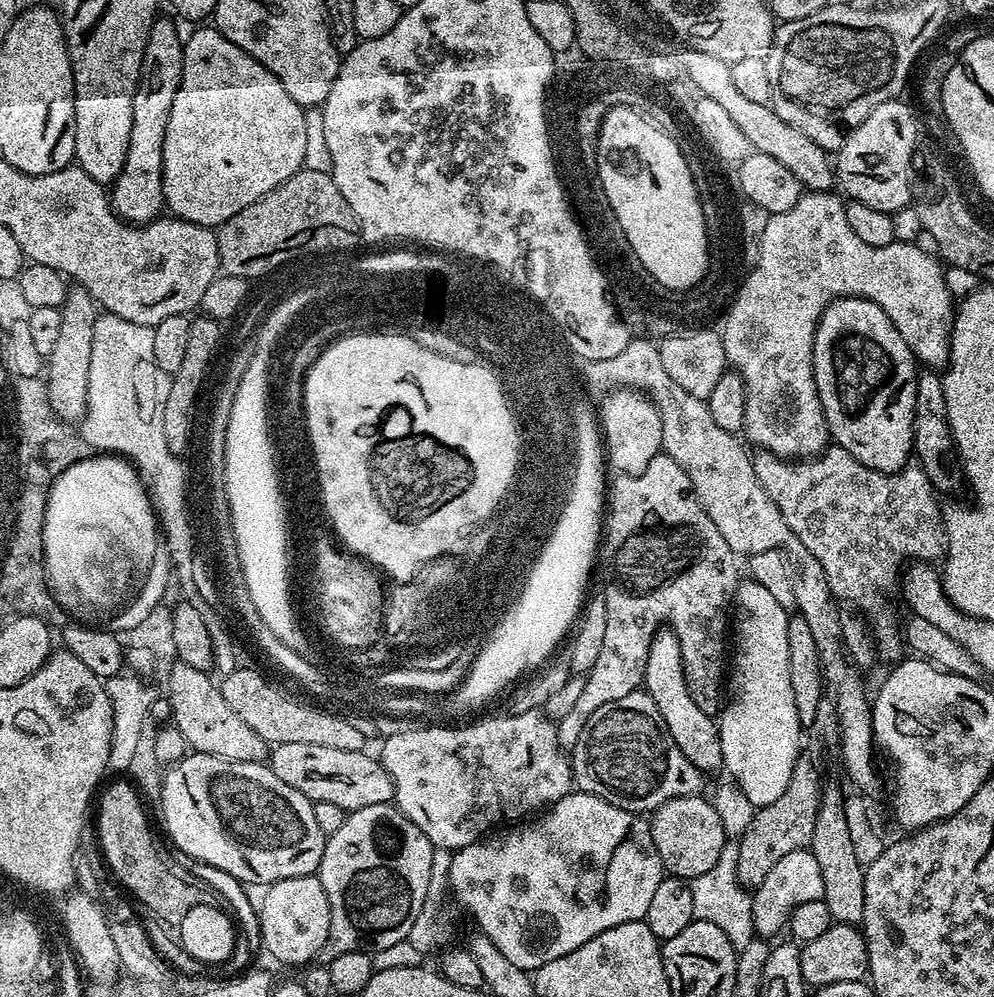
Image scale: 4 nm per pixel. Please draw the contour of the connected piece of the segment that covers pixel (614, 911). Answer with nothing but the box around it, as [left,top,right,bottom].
[448,790,662,974]

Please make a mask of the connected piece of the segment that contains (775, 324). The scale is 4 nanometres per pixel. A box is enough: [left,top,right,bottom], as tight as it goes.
[722,191,958,462]

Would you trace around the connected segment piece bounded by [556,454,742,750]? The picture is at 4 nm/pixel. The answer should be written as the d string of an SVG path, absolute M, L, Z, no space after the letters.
M661 454L650 458L650 466L646 466L646 470L642 470L642 474L634 474L633 476L617 475L616 481L611 481L610 487L606 492L606 519L602 524L602 555L599 557L598 564L604 567L604 589L602 595L606 602L606 635L602 641L602 651L598 654L598 662L594 662L594 666L589 668L586 673L586 686L579 699L576 699L574 707L567 712L565 717L558 720L556 725L556 733L558 734L558 742L561 748L570 750L578 742L578 734L582 734L582 726L586 726L586 718L590 718L590 714L594 714L594 710L598 710L598 706L606 706L606 702L614 702L618 698L626 698L626 694L637 691L643 685L644 671L646 670L646 662L648 661L648 651L650 650L650 642L653 636L660 631L661 627L667 625L671 628L672 633L678 638L680 649L682 650L682 666L684 673L688 679L688 689L690 690L690 698L694 698L695 704L701 710L706 710L706 714L715 717L722 708L722 696L720 700L720 683L726 680L726 652L724 656L724 639L730 636L730 609L733 607L736 598L736 588L740 585L742 572L736 569L738 556L732 552L730 546L726 544L726 540L722 538L722 534L718 532L718 527L714 526L711 521L710 514L706 512L700 504L699 499L692 491L690 478L687 471L682 468L674 460L674 458Z

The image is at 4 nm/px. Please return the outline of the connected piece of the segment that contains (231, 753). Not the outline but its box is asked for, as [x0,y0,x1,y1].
[167,663,270,762]

